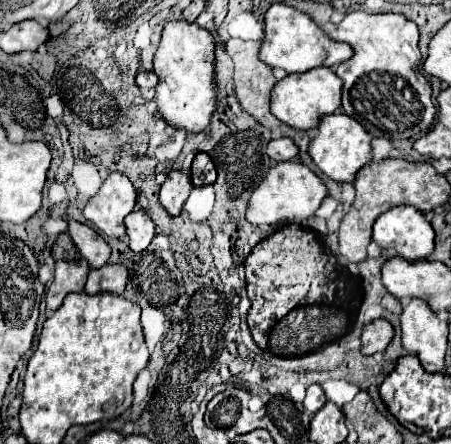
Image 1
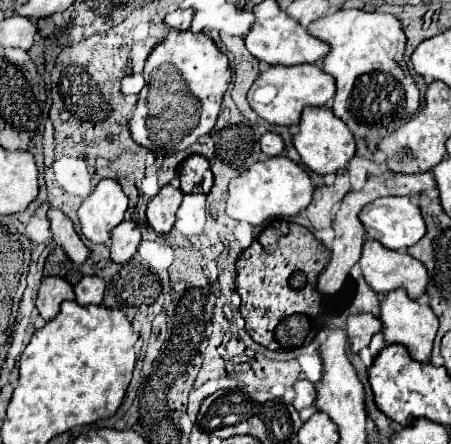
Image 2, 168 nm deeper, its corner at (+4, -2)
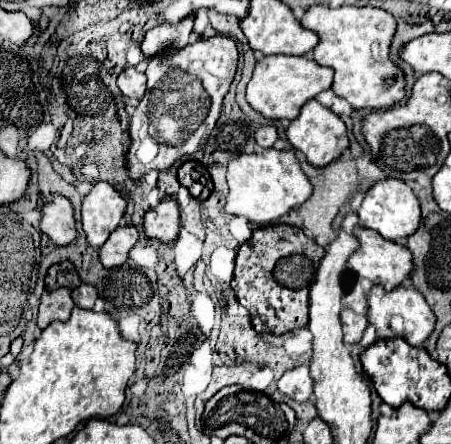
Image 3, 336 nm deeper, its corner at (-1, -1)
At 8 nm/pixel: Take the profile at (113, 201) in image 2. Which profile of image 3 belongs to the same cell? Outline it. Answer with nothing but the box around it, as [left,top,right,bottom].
[81,182,123,248]

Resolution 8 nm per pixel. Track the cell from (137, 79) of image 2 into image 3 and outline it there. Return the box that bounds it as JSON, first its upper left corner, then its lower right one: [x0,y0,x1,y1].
[117,68,147,100]

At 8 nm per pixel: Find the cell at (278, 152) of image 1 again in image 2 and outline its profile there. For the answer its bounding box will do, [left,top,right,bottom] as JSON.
[260,133,284,157]

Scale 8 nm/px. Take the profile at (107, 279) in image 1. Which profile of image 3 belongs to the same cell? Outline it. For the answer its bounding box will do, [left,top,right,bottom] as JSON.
[71,284,97,308]

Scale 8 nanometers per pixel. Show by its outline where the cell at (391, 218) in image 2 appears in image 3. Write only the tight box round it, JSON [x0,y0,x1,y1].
[357,178,421,240]

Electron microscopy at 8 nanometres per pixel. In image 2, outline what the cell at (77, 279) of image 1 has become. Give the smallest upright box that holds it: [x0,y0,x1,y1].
[36,275,74,321]

